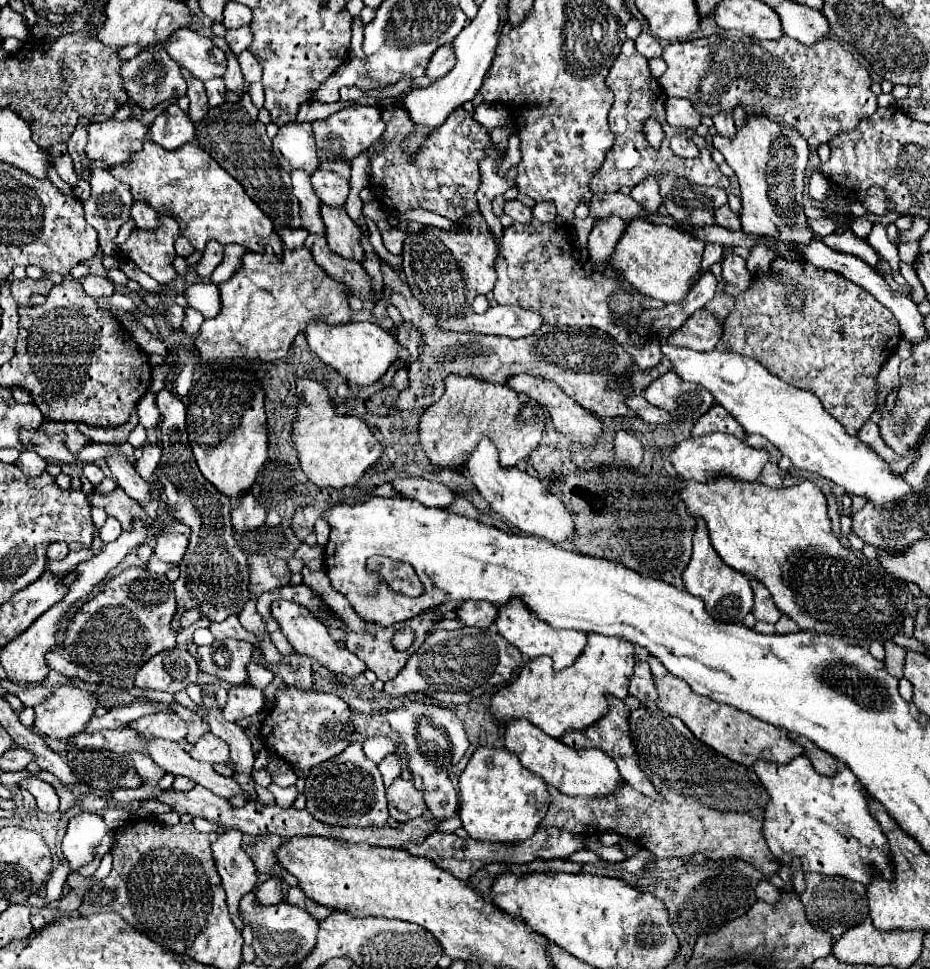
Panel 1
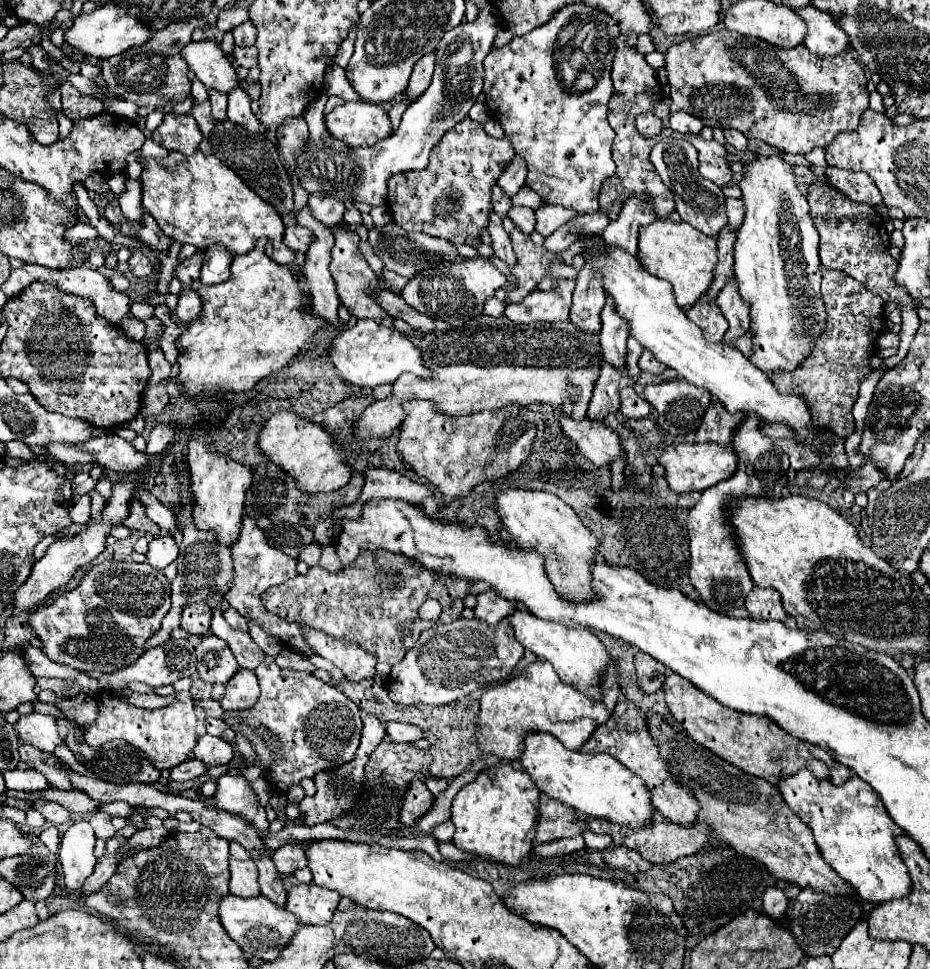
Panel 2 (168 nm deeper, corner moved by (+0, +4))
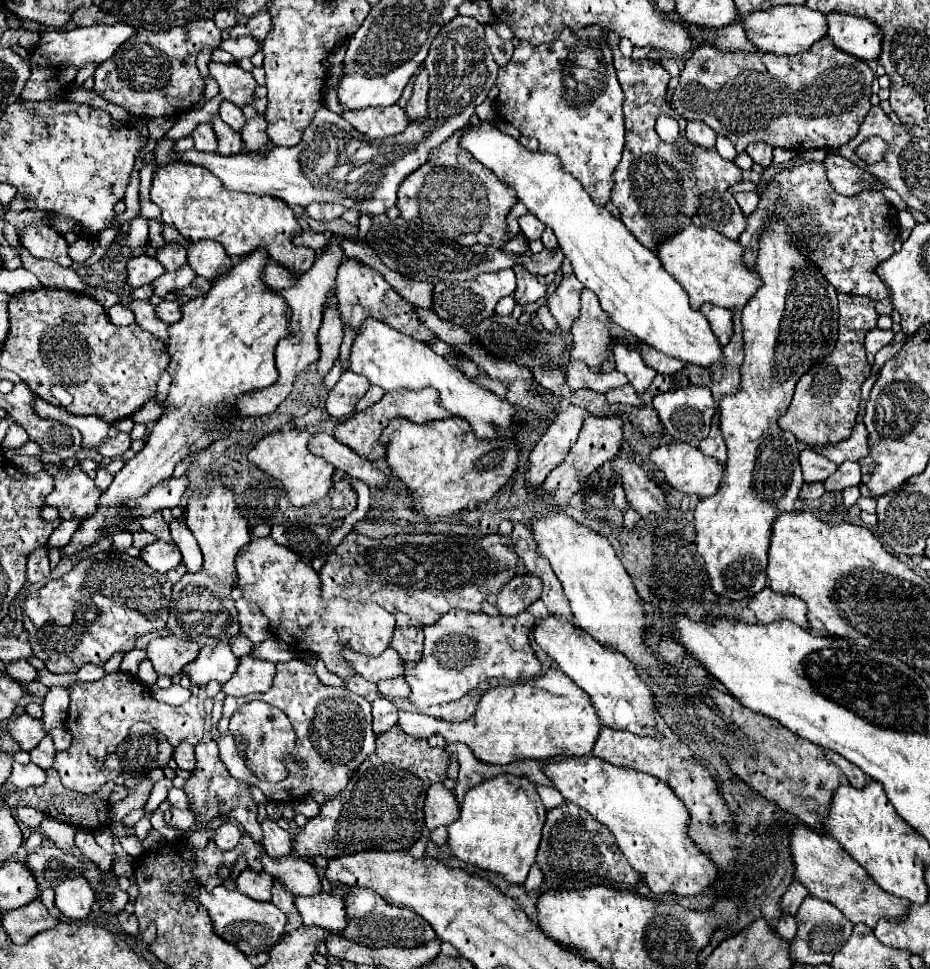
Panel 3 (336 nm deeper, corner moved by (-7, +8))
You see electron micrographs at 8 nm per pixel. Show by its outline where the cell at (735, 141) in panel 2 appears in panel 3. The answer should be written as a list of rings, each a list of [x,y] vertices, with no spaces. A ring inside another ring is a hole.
[[[754,142],[746,148],[746,154],[760,166],[768,168],[772,164],[772,146],[764,144],[764,142]]]

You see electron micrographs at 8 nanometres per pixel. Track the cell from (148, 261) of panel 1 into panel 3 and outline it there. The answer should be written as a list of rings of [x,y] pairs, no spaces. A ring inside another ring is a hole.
[[[146,254],[132,256],[126,264],[126,284],[130,288],[140,288],[144,284],[150,284],[160,274],[164,274],[164,268],[160,266],[160,262]]]

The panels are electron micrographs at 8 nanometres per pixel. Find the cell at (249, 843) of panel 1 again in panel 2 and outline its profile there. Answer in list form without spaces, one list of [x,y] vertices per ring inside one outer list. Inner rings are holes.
[[[259,852],[257,858],[249,858],[257,864],[259,868],[259,886],[261,886],[261,894],[269,900],[273,900],[279,906],[285,906],[287,900],[287,892],[283,890],[283,882],[277,880],[277,870],[275,864],[269,858],[269,852]]]

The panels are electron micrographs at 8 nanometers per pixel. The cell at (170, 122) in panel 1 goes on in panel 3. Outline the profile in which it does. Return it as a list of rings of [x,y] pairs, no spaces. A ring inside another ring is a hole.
[[[210,124],[196,126],[196,130],[192,132],[192,138],[196,142],[196,150],[216,152],[216,148],[218,148],[218,140],[216,140],[216,134],[214,134],[214,130],[212,130]]]

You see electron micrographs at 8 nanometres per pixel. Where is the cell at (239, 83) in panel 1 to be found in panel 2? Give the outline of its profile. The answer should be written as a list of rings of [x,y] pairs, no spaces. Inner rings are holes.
[[[235,86],[235,88],[229,92],[227,118],[229,118],[231,122],[237,122],[237,124],[245,126],[249,132],[257,134],[260,132],[261,122],[253,116],[249,104],[251,104],[249,94],[247,94],[241,86]]]

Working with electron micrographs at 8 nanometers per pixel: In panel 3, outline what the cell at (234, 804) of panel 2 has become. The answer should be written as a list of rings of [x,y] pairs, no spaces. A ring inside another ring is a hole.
[[[268,818],[266,822],[262,822],[262,830],[264,830],[262,846],[266,848],[266,854],[272,854],[272,858],[282,858],[292,852],[290,834],[286,830],[282,830],[276,822],[272,822]]]

